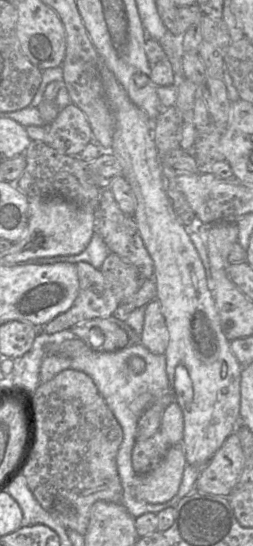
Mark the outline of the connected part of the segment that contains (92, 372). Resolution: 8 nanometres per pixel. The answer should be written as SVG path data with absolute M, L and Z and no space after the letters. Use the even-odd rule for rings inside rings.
M141 342L122 348L114 352L94 351L79 357L69 358L58 355L45 355L39 373L39 382L43 384L52 379L59 372L66 369L79 370L91 377L99 393L105 400L107 406L117 419L123 431L123 440L116 457L117 471L123 488L120 504L134 517L137 518L147 513L158 513L167 507L176 505L185 496L196 489L196 481L203 467L187 464L184 468L183 477L177 494L168 502L161 504L150 504L137 500L134 496L134 480L137 475L132 467L132 450L136 442L136 428L141 414L150 406L153 397L161 397L170 394L171 388L166 372L166 358L164 354L154 354ZM133 356L141 357L145 362L145 368L140 373L133 373L129 366L129 359Z

